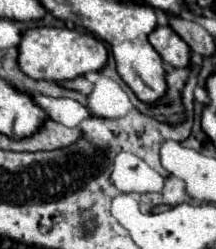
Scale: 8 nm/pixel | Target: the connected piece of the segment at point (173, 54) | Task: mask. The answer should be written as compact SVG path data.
M156 27L150 35L148 41L152 47L158 51L158 55L170 63L172 67L186 67L190 61L190 47L176 35L172 27Z

